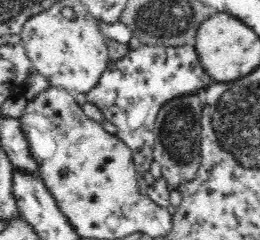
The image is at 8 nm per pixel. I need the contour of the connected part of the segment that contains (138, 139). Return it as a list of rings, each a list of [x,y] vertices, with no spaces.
[[[142,44],[138,49],[129,49],[122,59],[110,60],[99,85],[87,94],[86,100],[96,105],[105,119],[116,125],[116,135],[132,151],[135,171],[143,175],[150,171],[153,162],[153,129],[160,108],[176,97],[196,95],[210,82],[211,78],[202,68],[195,47]]]

